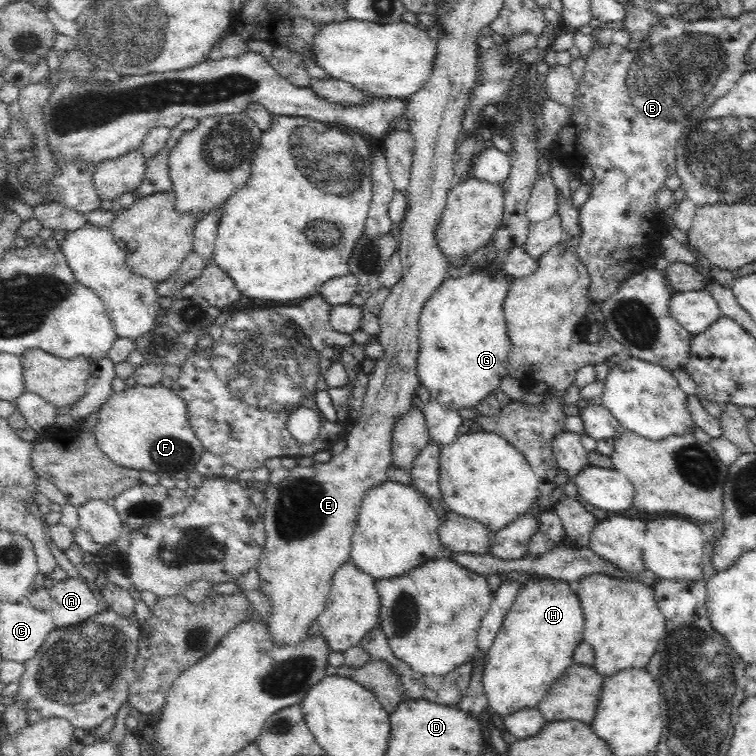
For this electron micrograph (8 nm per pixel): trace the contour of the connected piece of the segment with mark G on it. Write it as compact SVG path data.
M479 269L465 278L446 279L425 304L419 319L419 355L416 376L424 398L439 402L448 410L476 408L481 400L497 391L502 376L506 376L510 340L504 319L503 304L507 296L510 278L492 269Z

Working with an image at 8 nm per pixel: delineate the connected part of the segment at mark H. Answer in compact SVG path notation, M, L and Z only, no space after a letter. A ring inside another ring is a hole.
M530 579L518 591L484 660L481 685L487 698L488 710L505 717L522 708L534 708L550 690L550 684L560 676L560 672L573 663L573 652L582 640L583 609L574 586L562 580Z

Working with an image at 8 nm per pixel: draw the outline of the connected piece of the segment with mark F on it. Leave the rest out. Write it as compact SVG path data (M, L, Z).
M137 384L133 387L126 387L121 392L115 392L99 408L98 423L93 428L93 432L96 433L98 448L114 464L122 468L153 472L160 478L170 476L176 480L186 479L195 469L200 455L205 451L189 424L187 405L182 397L160 384L148 387Z

